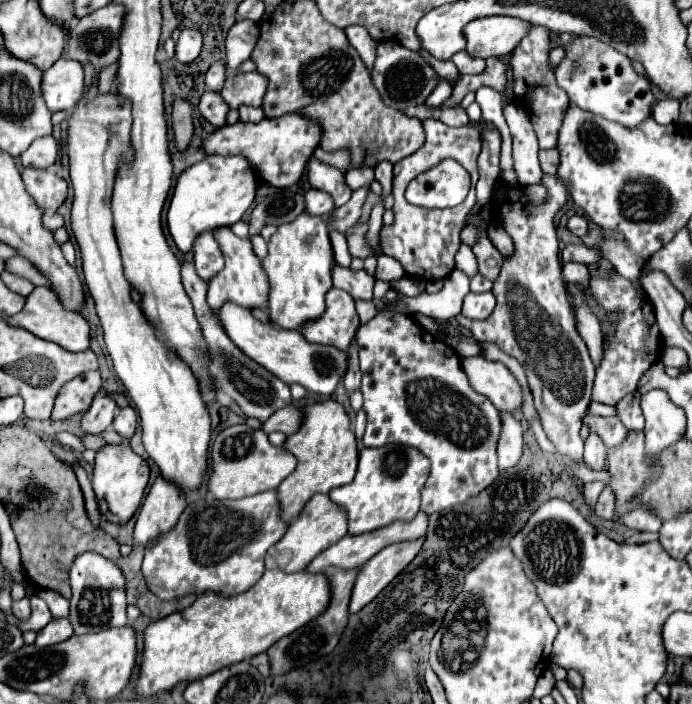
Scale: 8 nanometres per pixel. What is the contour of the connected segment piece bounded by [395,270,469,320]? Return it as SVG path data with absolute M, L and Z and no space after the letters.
M453 270L445 278L445 288L439 294L419 294L415 298L401 296L395 312L401 314L427 314L441 320L451 320L461 312L463 298L469 294L469 276Z

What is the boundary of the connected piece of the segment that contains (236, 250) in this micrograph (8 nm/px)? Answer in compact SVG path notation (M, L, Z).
M221 228L213 232L215 240L219 242L223 256L225 256L225 268L209 280L209 292L207 292L207 302L213 310L219 310L225 302L235 302L237 306L243 306L247 310L261 308L265 310L267 296L269 296L269 280L265 276L265 270L261 266L261 260L255 256L251 242L247 238L239 238L231 232L231 228Z

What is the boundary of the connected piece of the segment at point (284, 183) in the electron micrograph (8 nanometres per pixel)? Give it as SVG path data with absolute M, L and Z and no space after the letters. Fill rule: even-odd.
M285 114L281 118L265 118L257 124L237 122L233 126L221 126L201 142L201 148L205 154L241 154L255 168L257 178L263 184L289 188L301 180L307 160L319 146L319 136L321 130L313 120L305 120L305 116L299 114Z

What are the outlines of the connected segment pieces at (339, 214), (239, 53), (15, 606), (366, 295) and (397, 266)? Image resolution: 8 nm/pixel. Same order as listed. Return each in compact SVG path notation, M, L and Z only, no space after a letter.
M363 186L363 188L355 190L353 196L351 196L351 200L349 200L345 206L341 206L341 208L335 210L333 222L327 220L329 230L337 228L339 232L345 232L347 228L351 228L351 226L361 218L361 208L363 208L363 204L365 204L367 194L369 194L369 186Z
M253 20L235 22L235 26L229 30L227 40L225 40L227 70L237 70L241 66L241 62L245 62L251 56L257 40L259 40L257 22L253 22Z
M29 598L15 600L15 602L11 604L11 610L13 610L13 614L15 614L17 618L21 618L21 620L29 618L29 614L31 614L31 608L29 608Z
M337 264L333 268L333 286L349 292L355 300L373 300L373 284L375 284L375 278L365 270L353 272Z
M383 256L379 258L379 264L377 264L377 272L375 272L375 278L377 280L385 280L385 282L391 282L391 280L399 280L405 276L405 270L401 268L401 262L393 260L393 256Z

